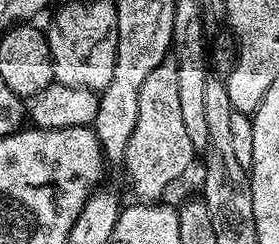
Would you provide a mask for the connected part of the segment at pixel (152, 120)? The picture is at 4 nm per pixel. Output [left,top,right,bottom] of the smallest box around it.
[123,62,195,202]

